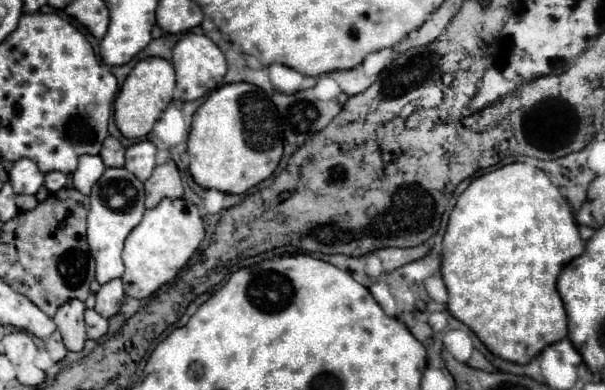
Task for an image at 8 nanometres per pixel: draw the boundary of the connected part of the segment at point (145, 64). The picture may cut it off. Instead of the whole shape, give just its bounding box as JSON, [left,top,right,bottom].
[115,58,175,138]

